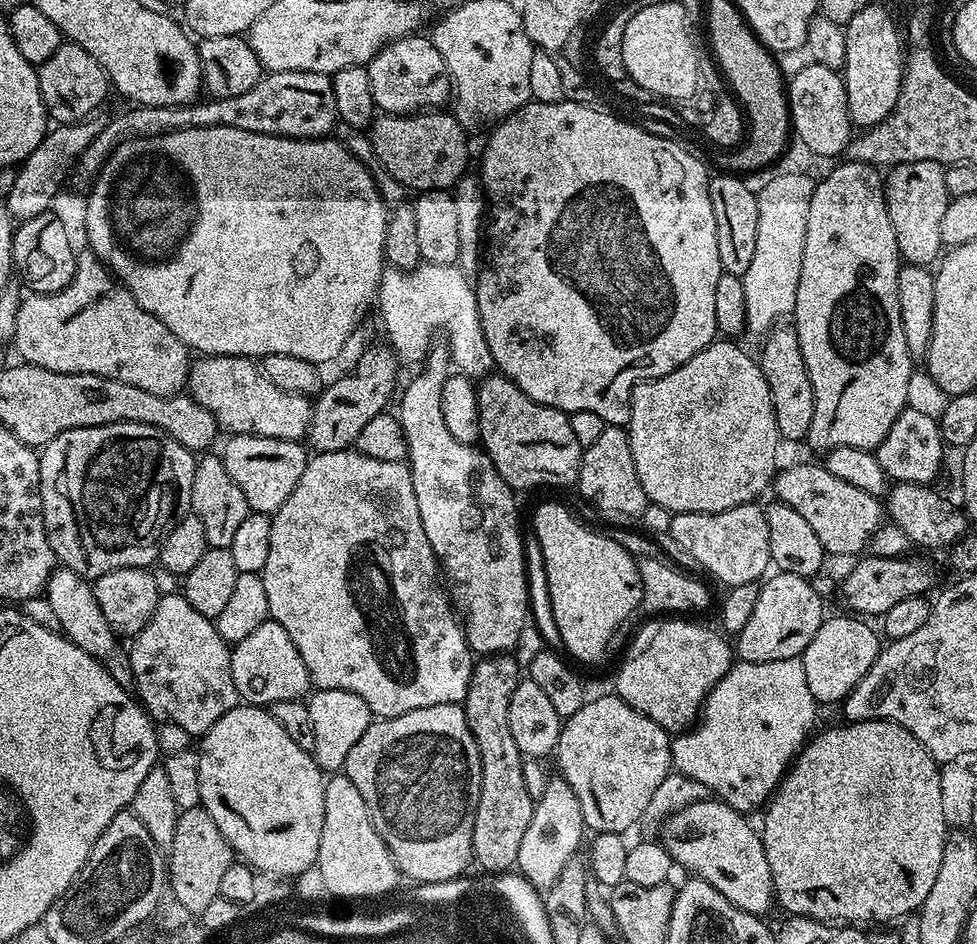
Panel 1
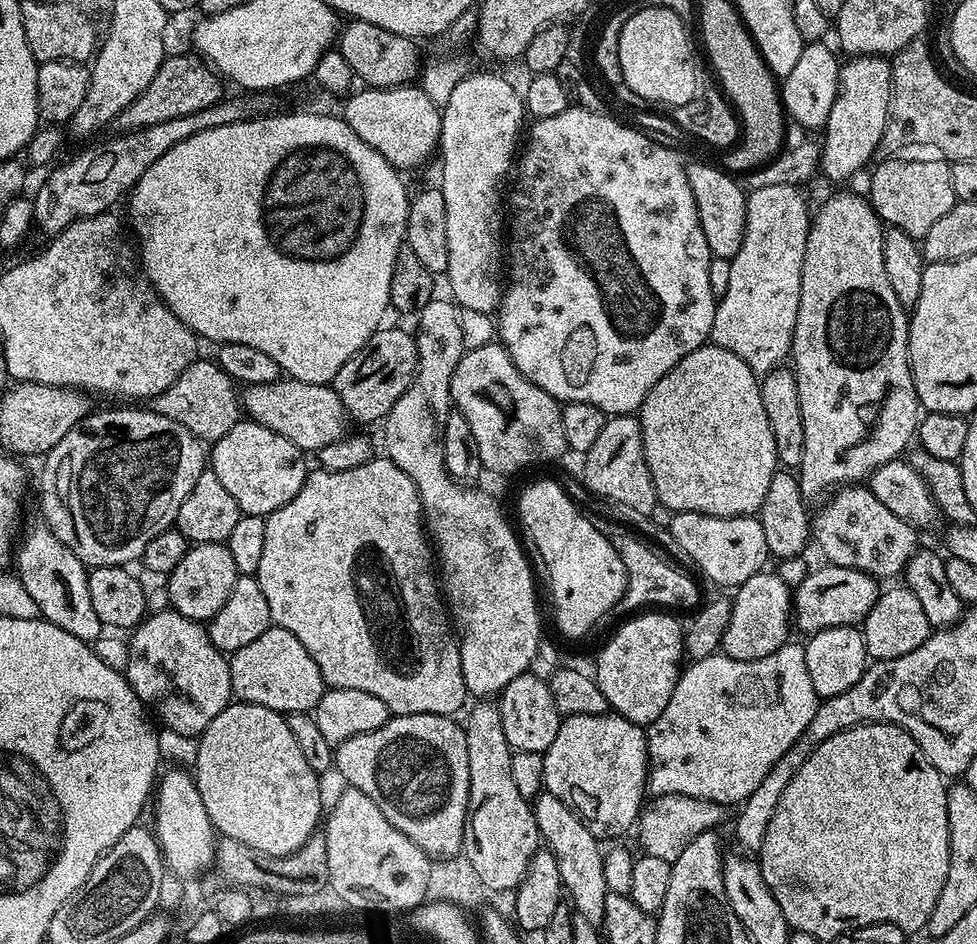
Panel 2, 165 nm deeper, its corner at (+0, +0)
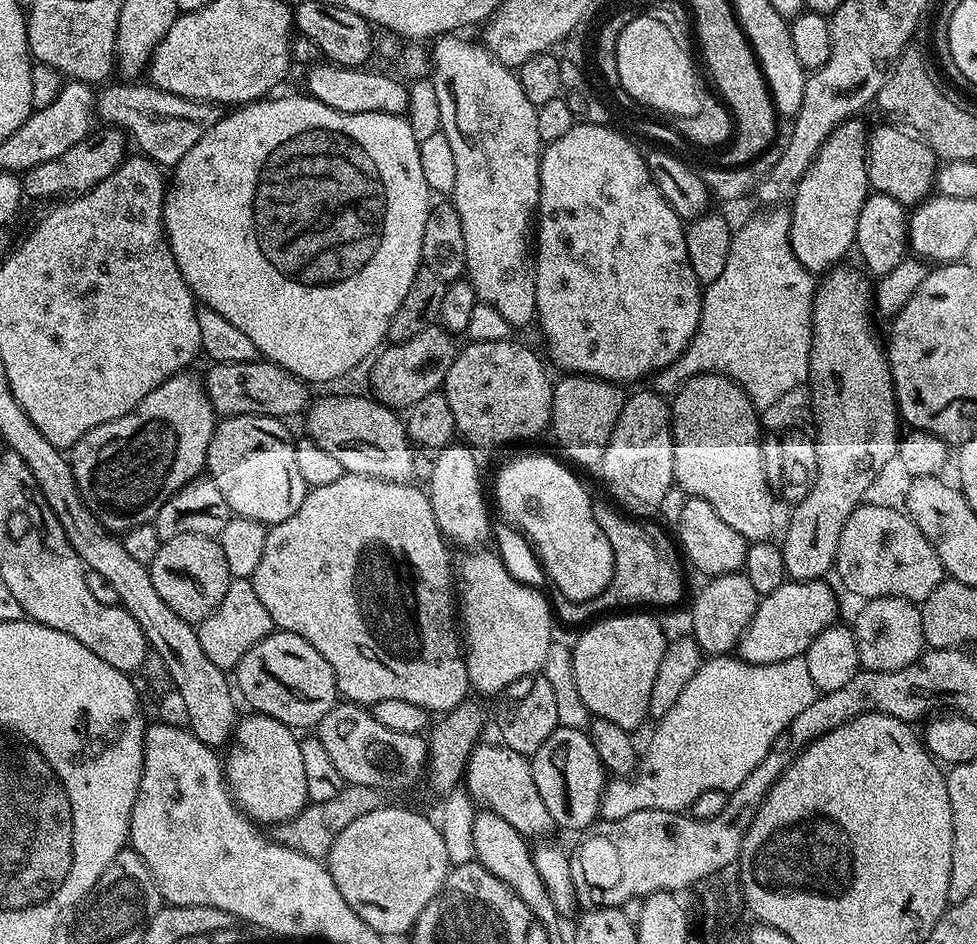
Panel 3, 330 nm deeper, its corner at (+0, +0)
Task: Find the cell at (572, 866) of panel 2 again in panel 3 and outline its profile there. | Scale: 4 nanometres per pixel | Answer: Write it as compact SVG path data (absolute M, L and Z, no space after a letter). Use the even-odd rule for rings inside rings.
M485 742L477 743L473 748L472 753L468 758L468 764L464 767L464 775L462 784L468 789L469 795L477 805L487 806L491 811L497 812L502 818L506 818L506 822L510 822L510 826L514 826L514 830L518 830L525 838L533 838L532 836L540 836L536 838L544 838L548 831L553 831L556 828L554 818L550 818L550 810L546 810L546 802L542 802L542 794L538 794L538 786L534 786L534 774L532 773L532 762L529 757L522 755L520 752L515 752L509 748L505 748L503 743L495 742L496 744L484 744Z

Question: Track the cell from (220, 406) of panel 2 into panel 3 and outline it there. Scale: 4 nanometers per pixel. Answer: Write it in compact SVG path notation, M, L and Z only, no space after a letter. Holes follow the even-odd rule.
M258 358L254 362L230 362L229 364L212 364L208 373L203 373L204 392L217 417L230 416L274 416L289 418L305 411L310 403L309 385L297 376L291 376L286 369L273 364L271 360Z

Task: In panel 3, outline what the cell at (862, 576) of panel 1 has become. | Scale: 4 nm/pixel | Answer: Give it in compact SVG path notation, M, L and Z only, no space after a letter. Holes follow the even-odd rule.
M788 580L774 594L759 597L756 613L742 634L738 645L739 659L748 664L782 662L786 658L804 656L822 630L837 623L836 592L824 580Z

